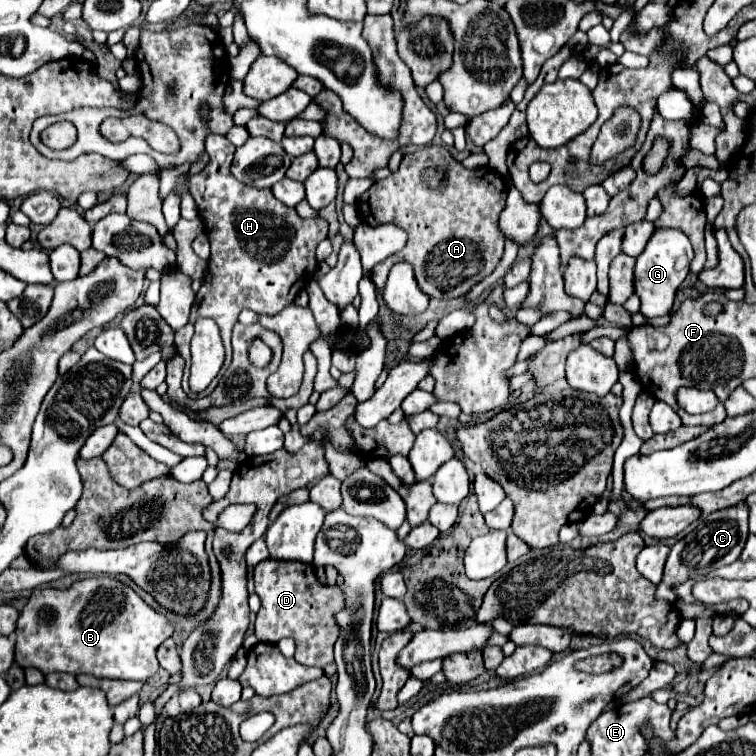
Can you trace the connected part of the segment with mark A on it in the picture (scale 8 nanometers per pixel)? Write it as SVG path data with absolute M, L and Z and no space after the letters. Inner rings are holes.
M430 145L426 149L414 151L404 155L400 169L390 177L376 181L368 191L366 197L360 201L360 219L366 223L396 223L408 231L408 243L402 251L388 257L376 269L390 269L392 263L398 259L410 261L416 273L418 285L430 285L430 297L436 299L452 299L468 293L482 277L490 275L504 251L504 239L498 231L498 215L506 205L506 181L490 167L478 169L464 169L460 161L456 161L446 147ZM428 167L444 169L444 191L432 191L424 187L424 179L420 173Z

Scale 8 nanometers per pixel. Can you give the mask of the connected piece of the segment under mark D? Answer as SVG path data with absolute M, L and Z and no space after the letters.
M266 559L254 567L254 583L256 593L262 599L262 607L256 615L256 637L264 643L278 643L282 637L292 637L296 641L294 659L306 667L326 667L334 661L332 649L340 635L340 627L336 627L336 613L344 609L344 595L338 587L328 587L316 579L316 571L310 563L300 561L278 561Z

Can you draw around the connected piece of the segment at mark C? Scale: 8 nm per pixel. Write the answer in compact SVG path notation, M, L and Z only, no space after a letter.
M744 503L714 511L706 519L700 519L698 525L670 549L666 569L664 569L664 579L658 585L656 597L676 603L678 599L674 587L678 587L688 579L702 579L708 575L708 571L734 563L744 549L746 537L748 537L748 507Z

